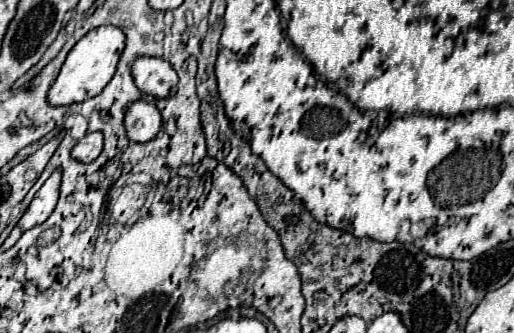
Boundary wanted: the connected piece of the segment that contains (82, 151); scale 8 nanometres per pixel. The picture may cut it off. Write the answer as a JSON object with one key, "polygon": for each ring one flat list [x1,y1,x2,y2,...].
{"polygon":[[87,133,71,151,71,157,81,163,91,163,103,151,103,133]]}

